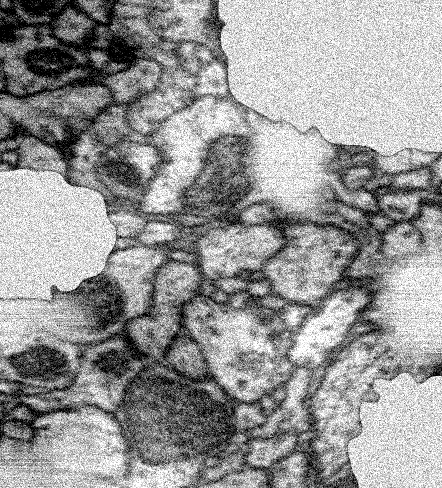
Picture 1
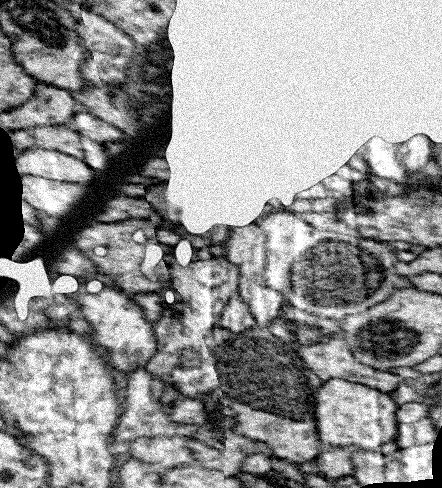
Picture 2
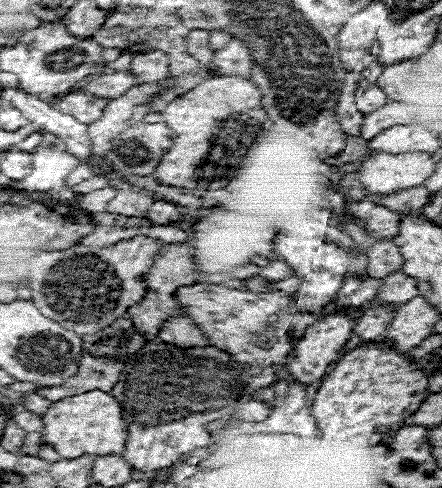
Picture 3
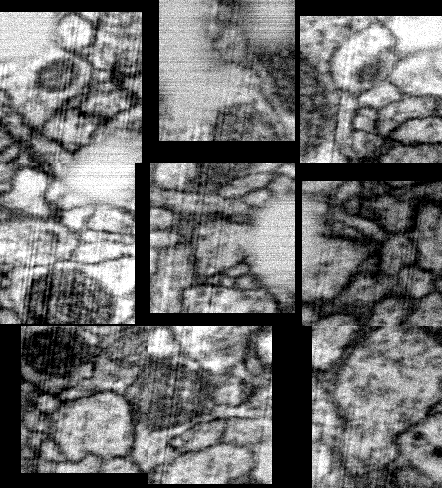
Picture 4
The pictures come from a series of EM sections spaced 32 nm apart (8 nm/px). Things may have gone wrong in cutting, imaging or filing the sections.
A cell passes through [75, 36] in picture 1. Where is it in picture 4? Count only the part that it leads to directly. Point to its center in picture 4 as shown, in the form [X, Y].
[72, 32]

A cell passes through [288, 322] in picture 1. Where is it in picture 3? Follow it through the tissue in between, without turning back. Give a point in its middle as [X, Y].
[298, 321]

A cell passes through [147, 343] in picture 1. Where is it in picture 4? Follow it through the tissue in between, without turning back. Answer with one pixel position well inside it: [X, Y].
[174, 272]

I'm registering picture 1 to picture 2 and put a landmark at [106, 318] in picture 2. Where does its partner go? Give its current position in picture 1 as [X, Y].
[335, 323]

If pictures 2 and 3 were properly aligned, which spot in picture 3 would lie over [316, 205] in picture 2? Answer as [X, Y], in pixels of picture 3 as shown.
[113, 222]

